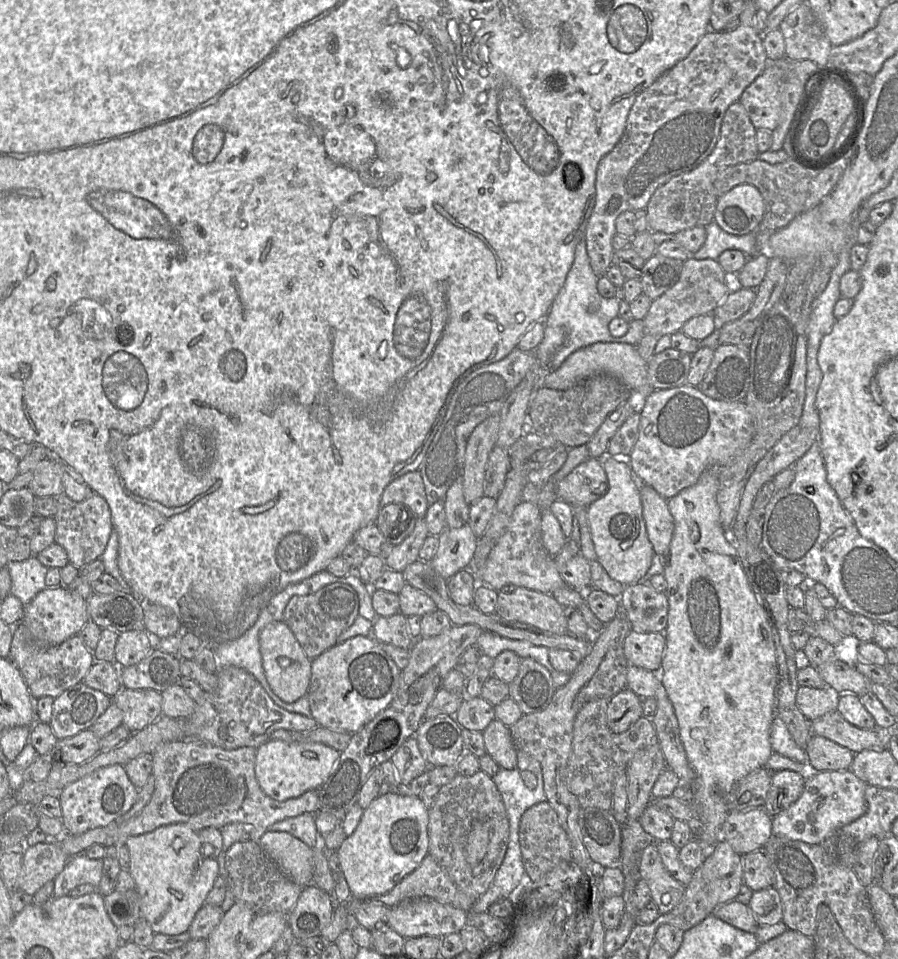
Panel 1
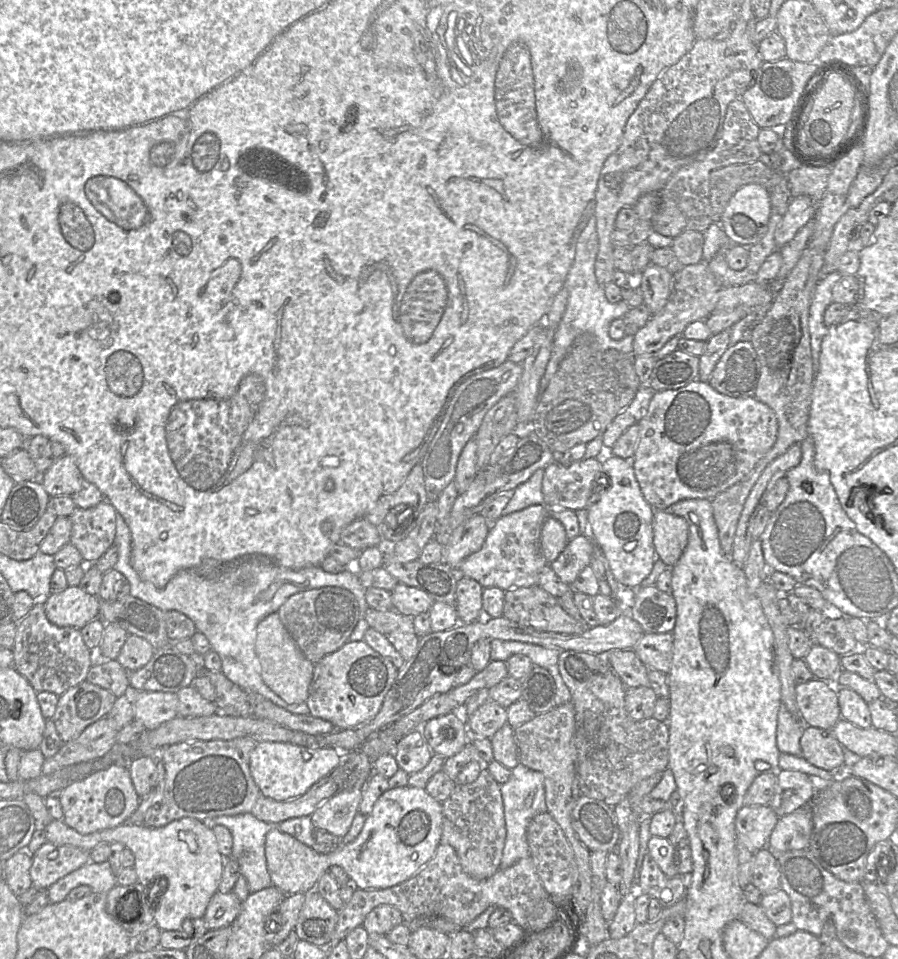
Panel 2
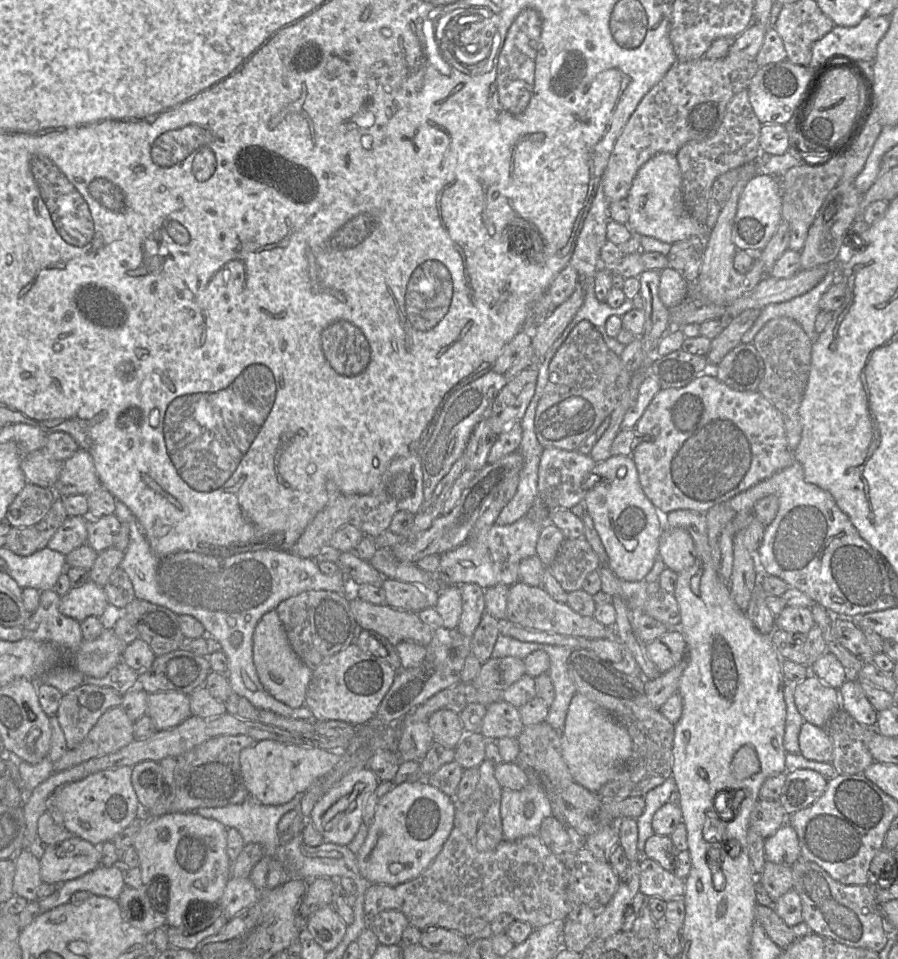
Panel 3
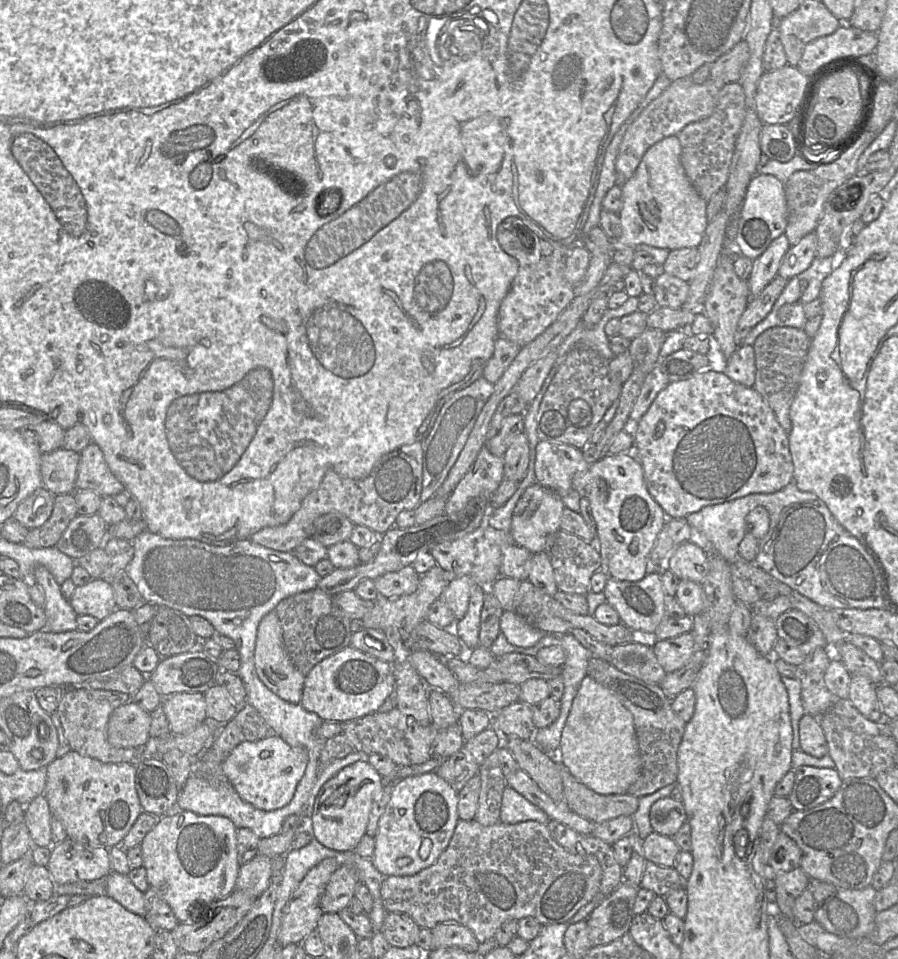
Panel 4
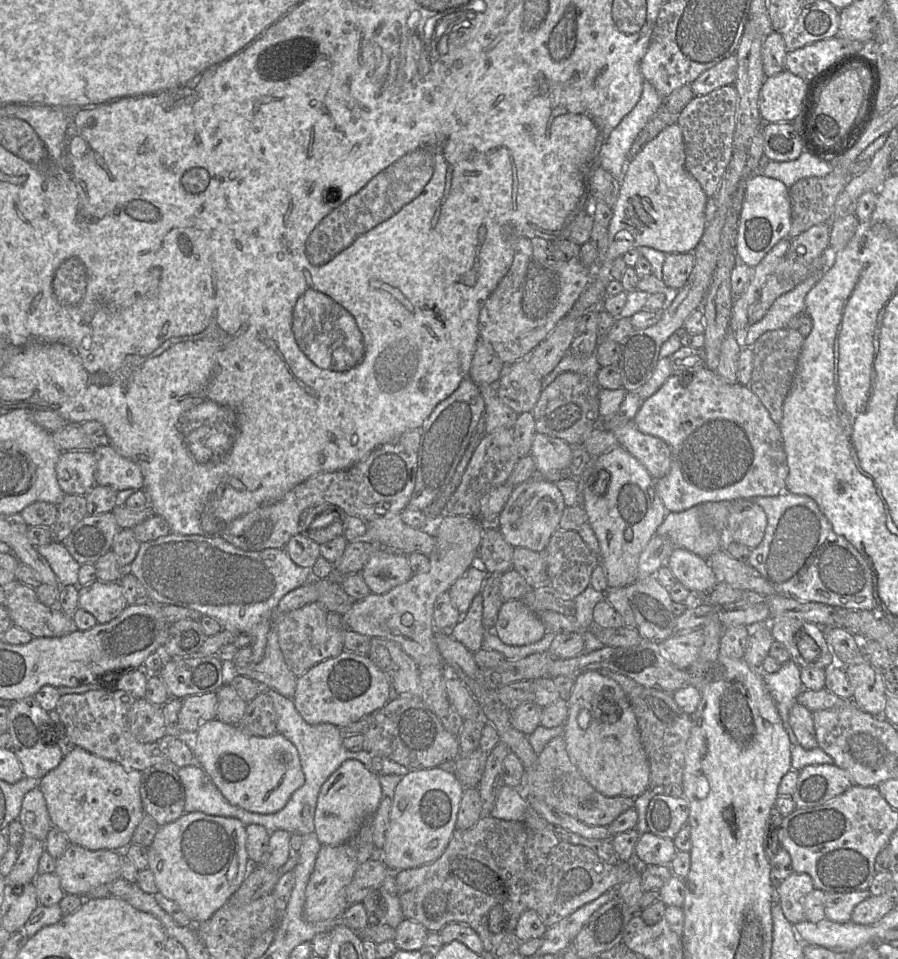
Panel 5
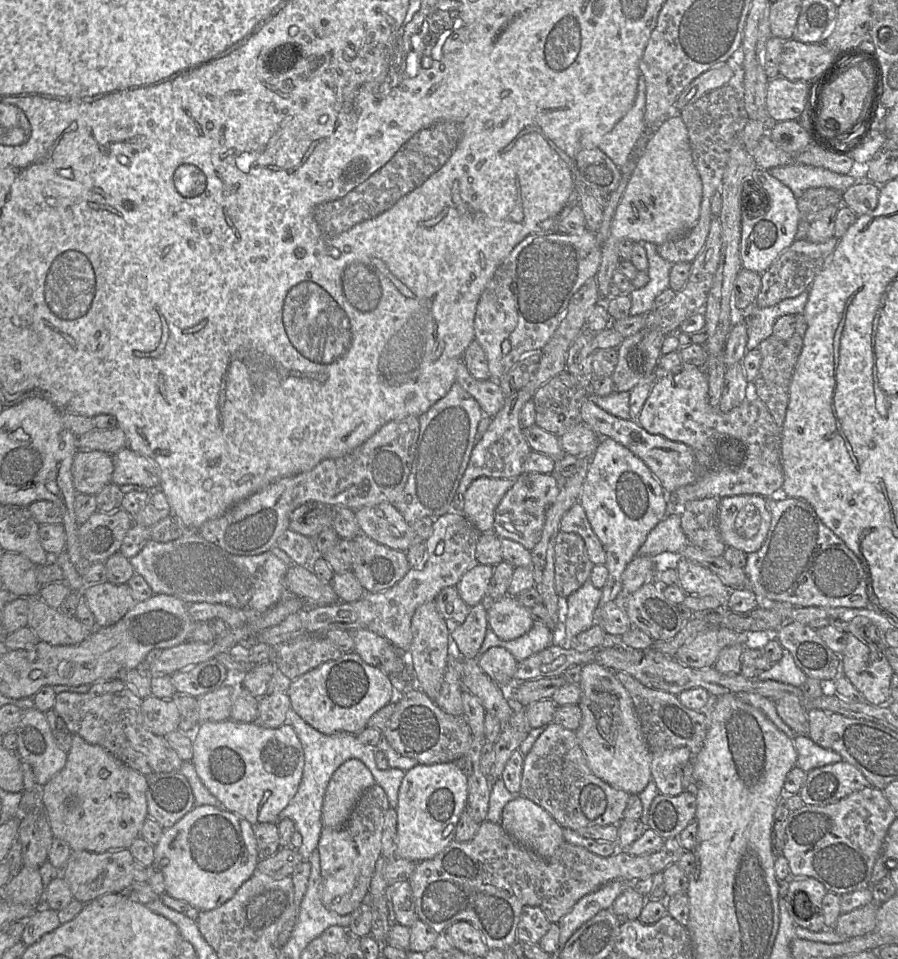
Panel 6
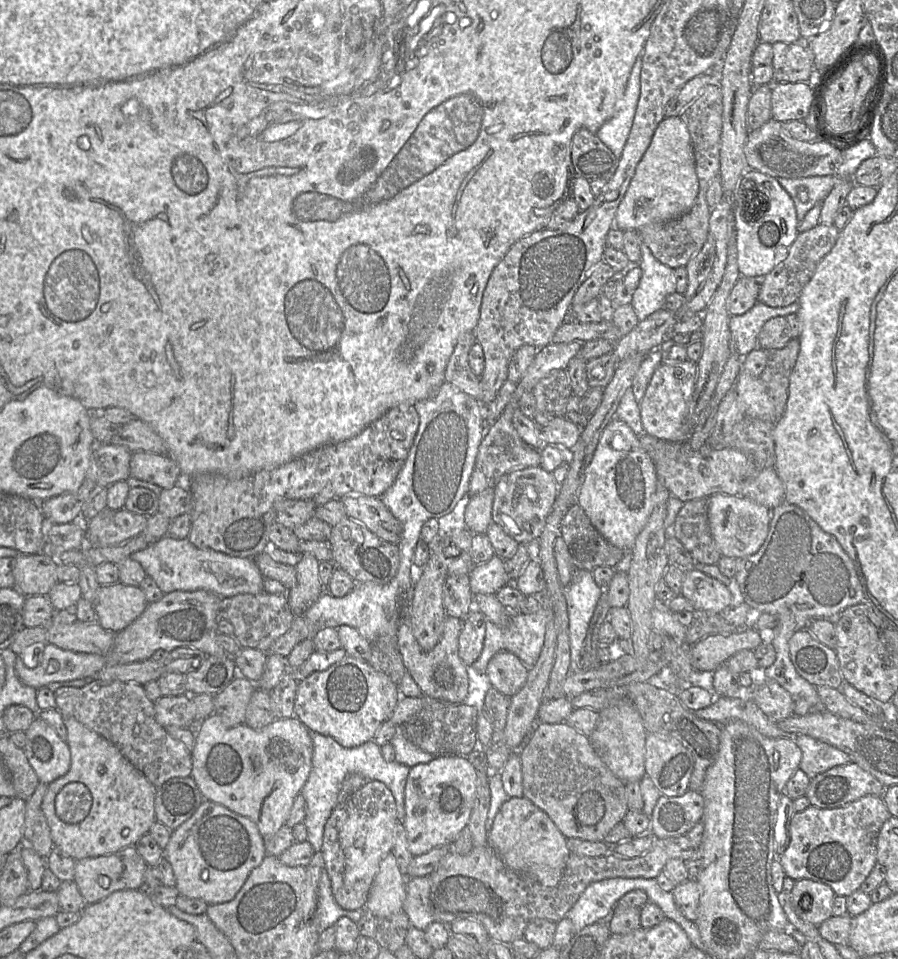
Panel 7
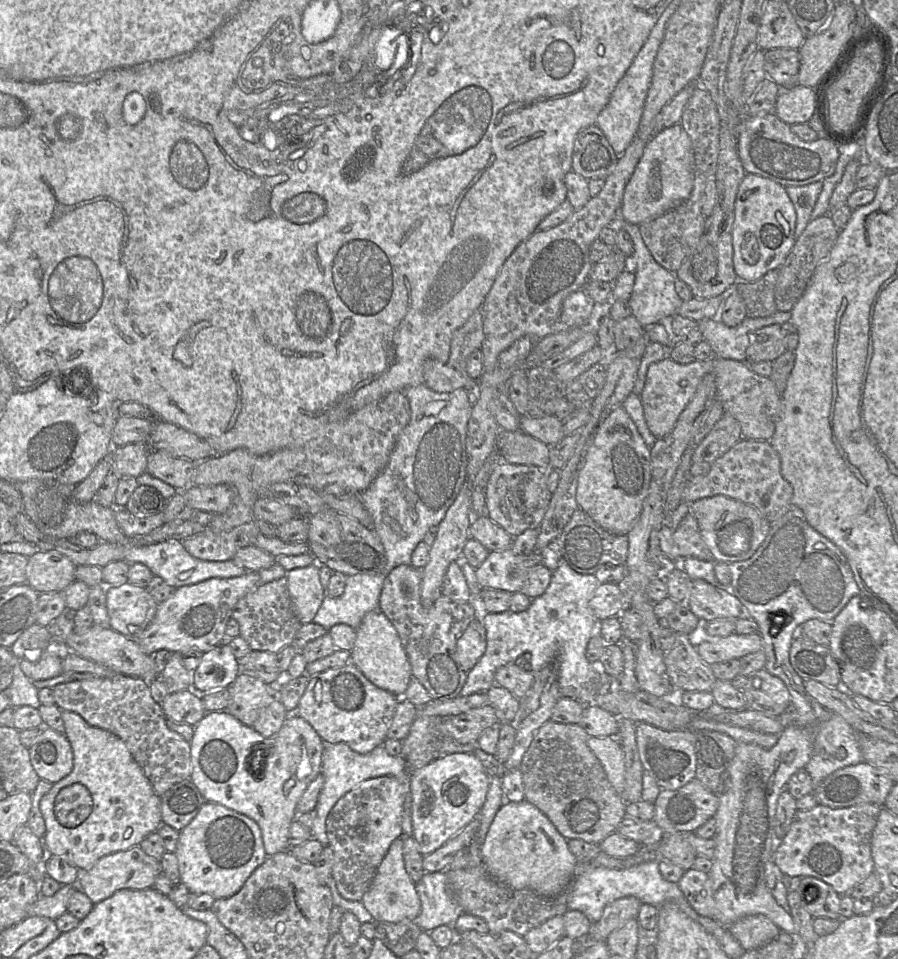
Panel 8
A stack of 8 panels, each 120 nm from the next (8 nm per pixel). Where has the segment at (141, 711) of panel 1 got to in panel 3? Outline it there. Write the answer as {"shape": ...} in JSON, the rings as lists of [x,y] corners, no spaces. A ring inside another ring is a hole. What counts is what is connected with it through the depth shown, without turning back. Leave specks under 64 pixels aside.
{"shape":[[[179,692],[149,693],[145,715],[153,720],[157,731],[173,728],[192,715],[189,695]]]}

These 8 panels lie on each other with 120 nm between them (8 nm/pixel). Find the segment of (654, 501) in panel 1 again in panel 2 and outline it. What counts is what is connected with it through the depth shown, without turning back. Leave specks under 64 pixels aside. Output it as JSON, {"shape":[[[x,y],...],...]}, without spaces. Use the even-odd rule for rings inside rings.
{"shape":[[[655,510],[652,526],[656,555],[671,568],[688,543],[688,524],[683,517],[667,510]]]}

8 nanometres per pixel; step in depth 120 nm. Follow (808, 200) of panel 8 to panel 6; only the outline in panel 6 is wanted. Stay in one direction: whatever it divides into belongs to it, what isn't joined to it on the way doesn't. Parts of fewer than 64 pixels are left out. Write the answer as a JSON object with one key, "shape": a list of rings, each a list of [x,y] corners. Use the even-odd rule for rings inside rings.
{"shape":[[[804,164],[774,167],[768,172],[790,188],[796,199],[809,188],[828,187],[845,192],[856,183],[853,174],[838,174],[822,167]]]}

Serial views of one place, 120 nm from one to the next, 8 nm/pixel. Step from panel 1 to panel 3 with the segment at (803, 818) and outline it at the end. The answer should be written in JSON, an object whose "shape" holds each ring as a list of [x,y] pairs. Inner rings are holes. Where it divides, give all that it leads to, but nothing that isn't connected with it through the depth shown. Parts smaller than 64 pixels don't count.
{"shape":[[[786,822],[765,840],[766,860],[791,866],[801,857],[801,848],[795,829]]]}

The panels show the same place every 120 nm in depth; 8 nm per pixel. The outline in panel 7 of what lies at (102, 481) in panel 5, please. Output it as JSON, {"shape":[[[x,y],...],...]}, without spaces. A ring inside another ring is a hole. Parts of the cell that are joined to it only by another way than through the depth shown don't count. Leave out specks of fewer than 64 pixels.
{"shape":[[[144,451],[132,452],[130,477],[156,484],[162,489],[170,489],[182,481],[180,468],[172,458]]]}

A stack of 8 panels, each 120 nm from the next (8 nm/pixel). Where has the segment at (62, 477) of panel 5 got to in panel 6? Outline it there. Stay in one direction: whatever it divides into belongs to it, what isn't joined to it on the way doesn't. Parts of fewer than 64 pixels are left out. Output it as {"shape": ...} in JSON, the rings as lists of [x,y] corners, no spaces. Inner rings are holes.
{"shape":[[[78,450],[72,463],[72,478],[77,493],[96,495],[112,480],[111,454],[99,450]]]}

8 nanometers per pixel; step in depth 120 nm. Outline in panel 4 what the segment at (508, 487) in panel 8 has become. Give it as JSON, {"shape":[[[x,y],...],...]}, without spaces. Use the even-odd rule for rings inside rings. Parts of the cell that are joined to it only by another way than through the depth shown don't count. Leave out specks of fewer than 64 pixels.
{"shape":[[[539,483],[529,486],[518,500],[512,515],[511,539],[530,553],[548,551],[549,540],[559,531],[565,508],[562,497]]]}

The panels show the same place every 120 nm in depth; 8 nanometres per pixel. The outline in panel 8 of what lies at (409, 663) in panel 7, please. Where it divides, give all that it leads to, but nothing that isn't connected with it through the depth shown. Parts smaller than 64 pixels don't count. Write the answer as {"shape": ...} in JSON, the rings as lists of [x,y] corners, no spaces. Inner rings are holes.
{"shape":[[[401,564],[395,567],[385,577],[379,598],[379,609],[398,632],[411,665],[412,676],[424,686],[432,700],[450,700],[459,696],[468,673],[456,658],[457,639],[470,622],[480,616],[481,609],[474,601],[458,603],[445,595],[441,595],[430,608],[426,608],[422,605],[420,598],[421,581],[422,569],[416,569],[411,564]]]}

